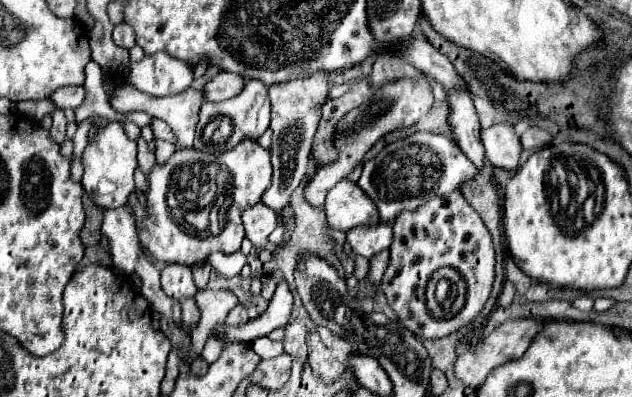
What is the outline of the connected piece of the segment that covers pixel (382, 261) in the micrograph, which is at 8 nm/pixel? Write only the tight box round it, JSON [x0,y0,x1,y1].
[369,249,389,284]

